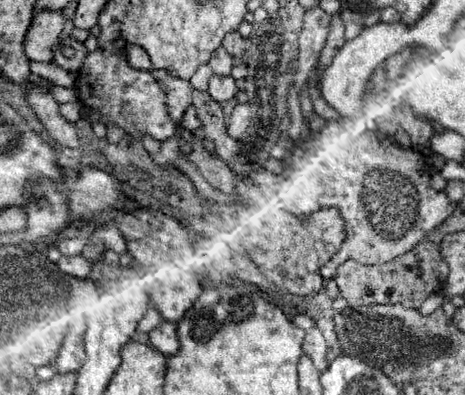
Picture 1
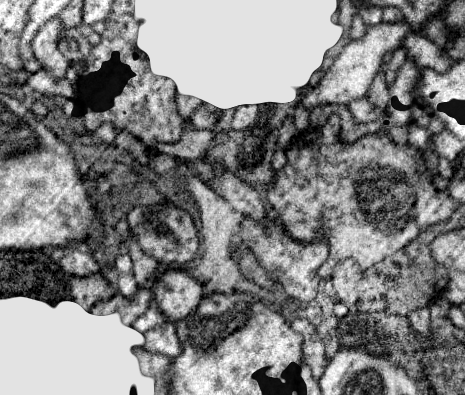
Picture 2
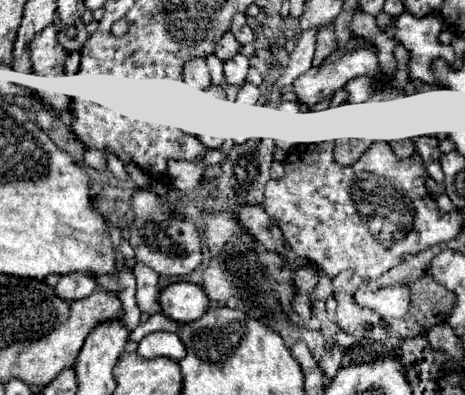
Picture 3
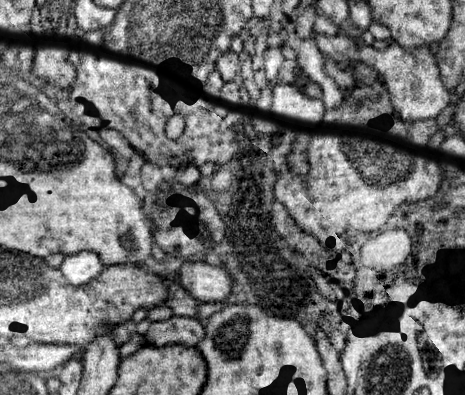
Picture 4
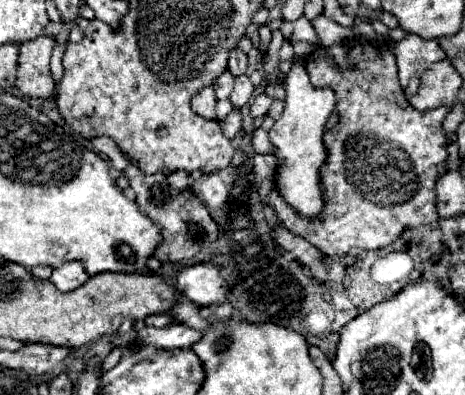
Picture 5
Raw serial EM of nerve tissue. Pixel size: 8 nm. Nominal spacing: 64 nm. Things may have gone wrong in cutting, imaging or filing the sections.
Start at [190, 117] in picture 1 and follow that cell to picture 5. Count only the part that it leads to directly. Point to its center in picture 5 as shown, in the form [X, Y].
[233, 123]

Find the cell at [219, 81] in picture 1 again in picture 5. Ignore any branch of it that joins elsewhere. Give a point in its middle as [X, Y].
[243, 91]

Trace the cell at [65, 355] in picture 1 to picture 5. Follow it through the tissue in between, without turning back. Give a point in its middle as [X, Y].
[61, 388]

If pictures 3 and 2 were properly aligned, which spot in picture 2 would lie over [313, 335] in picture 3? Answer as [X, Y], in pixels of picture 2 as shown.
[315, 311]

